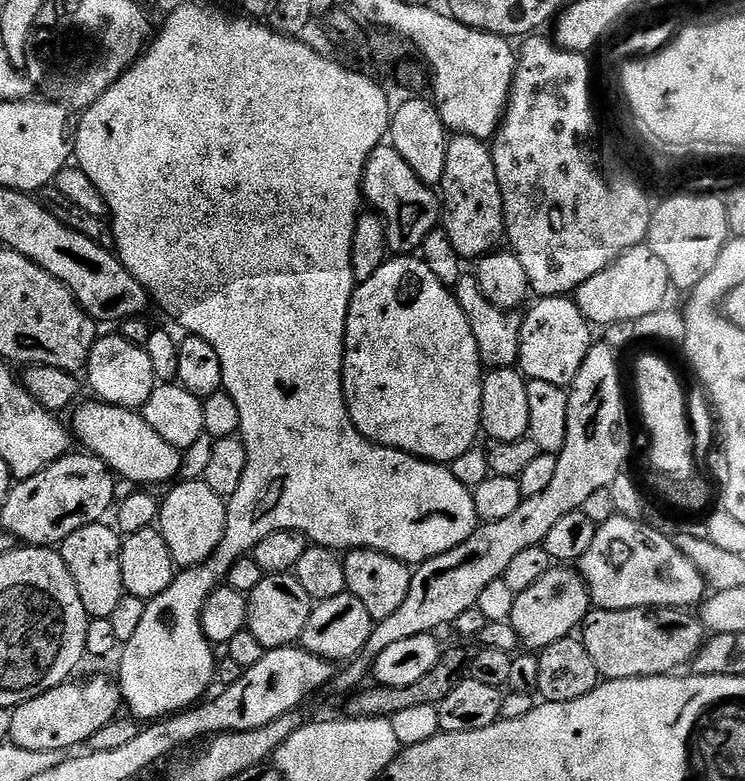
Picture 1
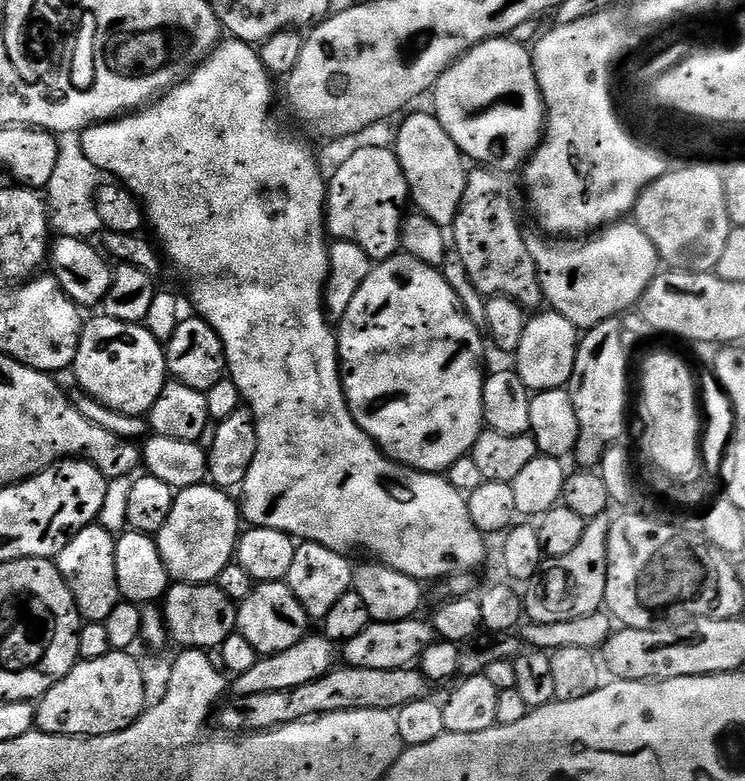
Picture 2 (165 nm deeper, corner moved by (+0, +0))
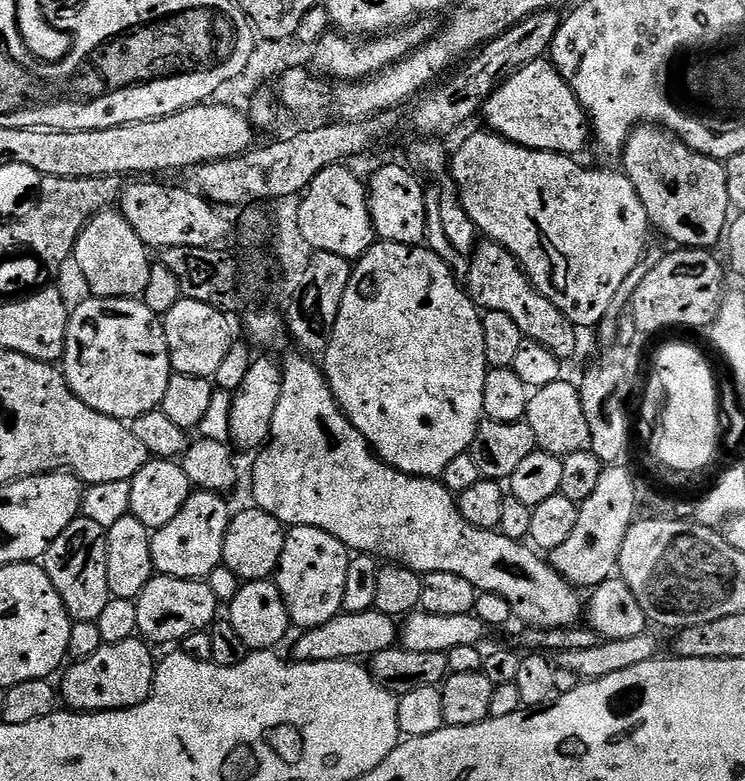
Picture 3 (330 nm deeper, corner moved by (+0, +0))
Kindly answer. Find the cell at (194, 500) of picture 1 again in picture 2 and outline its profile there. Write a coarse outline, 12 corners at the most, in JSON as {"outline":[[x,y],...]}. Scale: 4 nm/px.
{"outline":[[211,482],[177,491],[154,536],[173,581],[233,563],[242,508]]}

